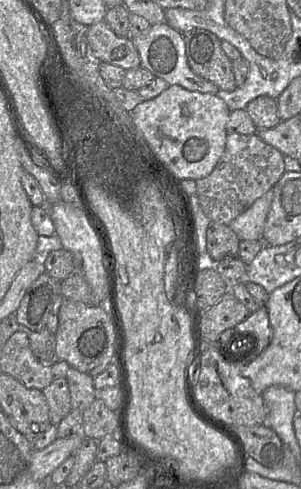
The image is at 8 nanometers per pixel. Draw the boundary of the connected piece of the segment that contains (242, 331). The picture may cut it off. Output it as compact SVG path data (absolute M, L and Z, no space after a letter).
M262 306L255 312L238 323L235 327L235 334L238 339L243 338L248 343L248 348L252 348L249 360L253 360L269 345L272 339L272 328L270 325L268 311Z

